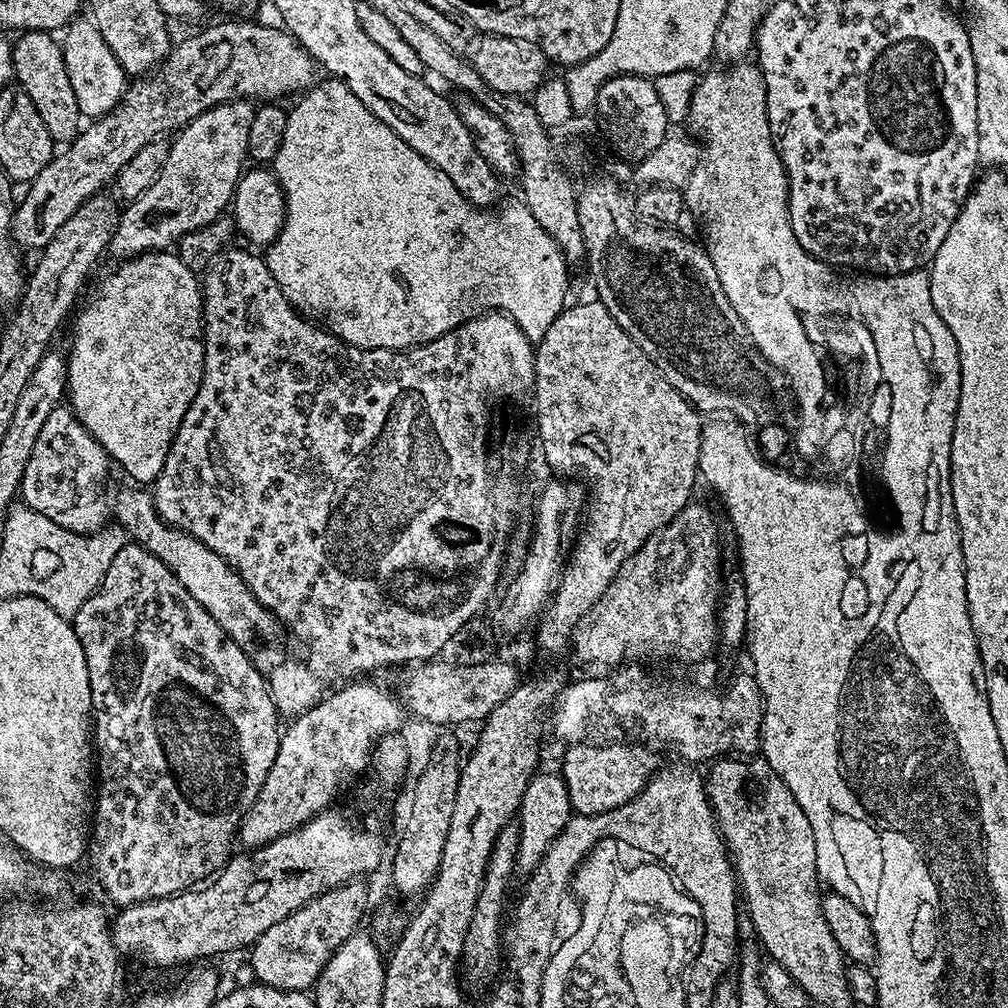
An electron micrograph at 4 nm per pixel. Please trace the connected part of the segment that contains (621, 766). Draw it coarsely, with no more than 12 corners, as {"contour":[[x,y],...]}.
{"contour":[[571,745],[573,813],[632,801],[657,771],[651,747]]}

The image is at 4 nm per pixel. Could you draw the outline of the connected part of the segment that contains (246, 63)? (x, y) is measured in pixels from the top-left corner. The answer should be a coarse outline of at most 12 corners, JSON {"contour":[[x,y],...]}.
{"contour":[[228,20],[179,41],[15,205],[44,249],[142,146],[228,100],[313,87],[283,27]]}

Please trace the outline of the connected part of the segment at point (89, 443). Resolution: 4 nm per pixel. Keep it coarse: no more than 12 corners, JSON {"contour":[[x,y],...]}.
{"contour":[[50,410],[19,499],[71,532],[110,520],[108,451]]}

